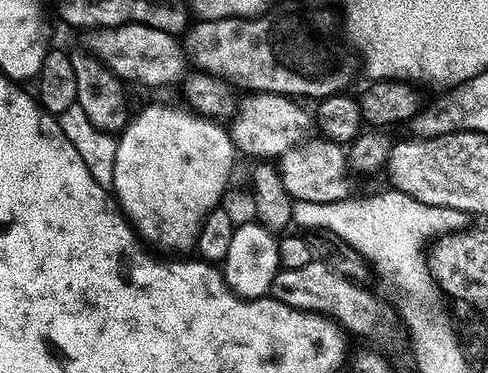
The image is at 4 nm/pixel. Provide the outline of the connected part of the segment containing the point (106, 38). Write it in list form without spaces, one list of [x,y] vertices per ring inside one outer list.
[[[118,25],[96,37],[99,38],[93,46],[94,53],[126,83],[138,81],[141,85],[173,85],[186,76],[187,56],[182,42],[174,34],[155,31],[155,27],[146,25]]]

